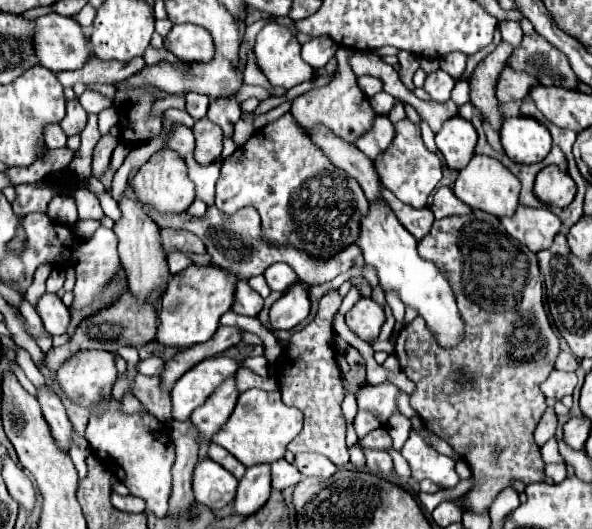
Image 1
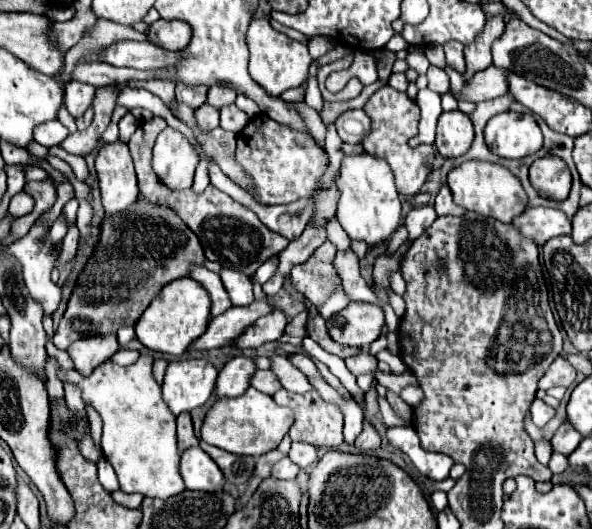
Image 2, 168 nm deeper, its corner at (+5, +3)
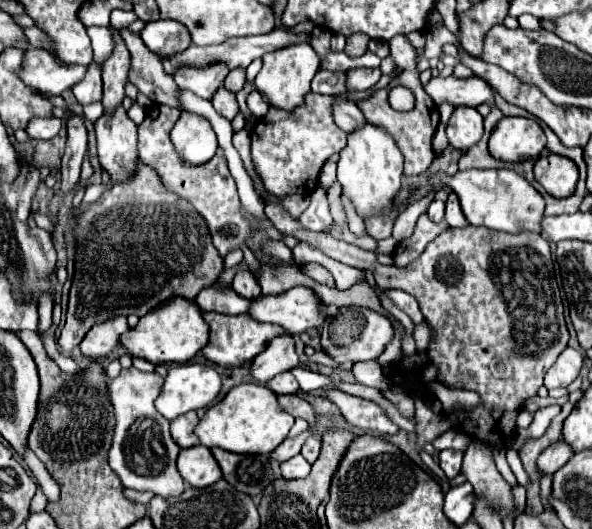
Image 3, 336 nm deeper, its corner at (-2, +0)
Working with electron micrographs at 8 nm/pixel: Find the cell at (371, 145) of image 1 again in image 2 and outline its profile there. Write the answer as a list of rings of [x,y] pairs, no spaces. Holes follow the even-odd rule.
[[[363,109],[345,111],[335,121],[337,133],[343,143],[363,143],[363,137],[367,137],[371,129],[371,119]]]

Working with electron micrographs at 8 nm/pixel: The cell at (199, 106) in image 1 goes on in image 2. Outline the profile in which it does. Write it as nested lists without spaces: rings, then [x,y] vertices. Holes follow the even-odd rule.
[[[177,85],[175,87],[175,97],[179,103],[185,103],[191,109],[199,109],[199,105],[205,103],[207,97],[207,87],[187,87],[187,85]]]

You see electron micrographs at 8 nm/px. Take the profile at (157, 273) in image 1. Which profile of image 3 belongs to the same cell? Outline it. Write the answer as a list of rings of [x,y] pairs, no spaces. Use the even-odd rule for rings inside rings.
[[[120,104],[114,112],[104,112],[94,126],[102,168],[108,170],[112,182],[126,180],[136,170],[136,124],[128,118],[124,106]]]

